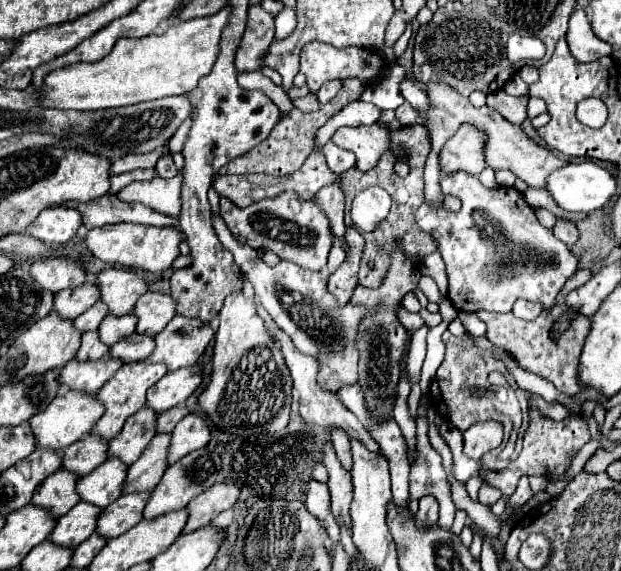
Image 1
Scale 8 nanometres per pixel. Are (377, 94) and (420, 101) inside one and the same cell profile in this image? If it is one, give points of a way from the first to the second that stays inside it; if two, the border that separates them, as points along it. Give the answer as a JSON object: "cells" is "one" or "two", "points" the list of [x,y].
{"cells":"two","points":[[405,101],[405,98],[402,94],[401,86],[402,82],[410,77]]}

